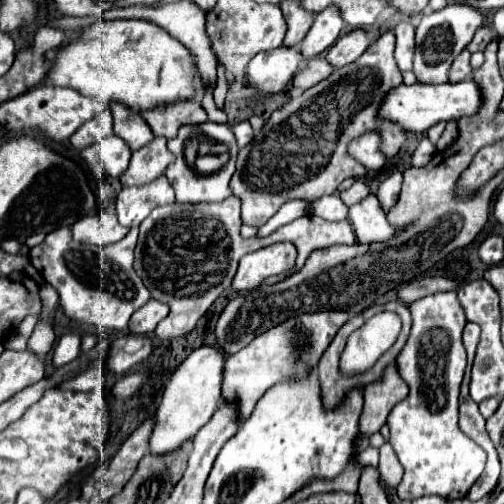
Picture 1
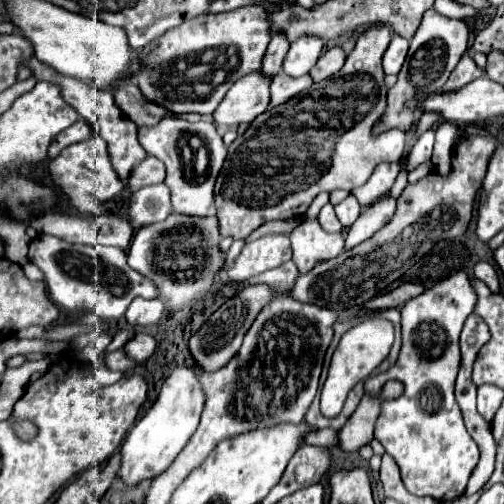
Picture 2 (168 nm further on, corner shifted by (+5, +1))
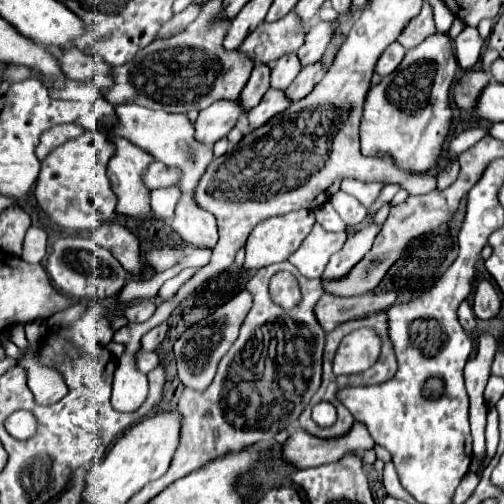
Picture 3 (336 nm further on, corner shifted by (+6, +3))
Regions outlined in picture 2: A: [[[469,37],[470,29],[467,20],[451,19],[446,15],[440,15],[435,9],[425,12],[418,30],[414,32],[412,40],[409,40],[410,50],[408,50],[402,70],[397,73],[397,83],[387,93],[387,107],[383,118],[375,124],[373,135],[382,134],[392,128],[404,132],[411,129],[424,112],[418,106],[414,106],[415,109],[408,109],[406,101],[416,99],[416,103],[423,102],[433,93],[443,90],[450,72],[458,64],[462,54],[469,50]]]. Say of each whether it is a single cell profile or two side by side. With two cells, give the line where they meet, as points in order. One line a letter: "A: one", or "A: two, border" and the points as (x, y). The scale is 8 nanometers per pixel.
A: one

